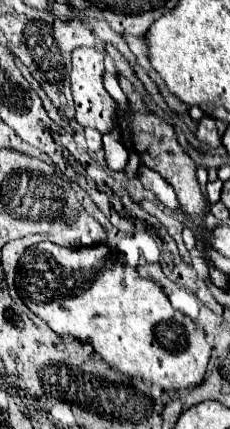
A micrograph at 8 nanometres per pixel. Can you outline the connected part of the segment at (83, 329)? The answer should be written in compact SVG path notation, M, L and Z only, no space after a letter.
M43 241L25 251L17 265L17 293L25 301L25 305L45 319L49 327L59 335L73 335L83 343L91 343L95 353L99 353L113 369L121 371L129 377L141 377L151 381L165 391L187 389L199 383L205 377L207 363L211 357L213 347L207 343L205 333L197 329L197 325L177 311L163 289L137 273L137 269L117 261L107 245L95 247L79 247L79 249L65 249L55 243Z

